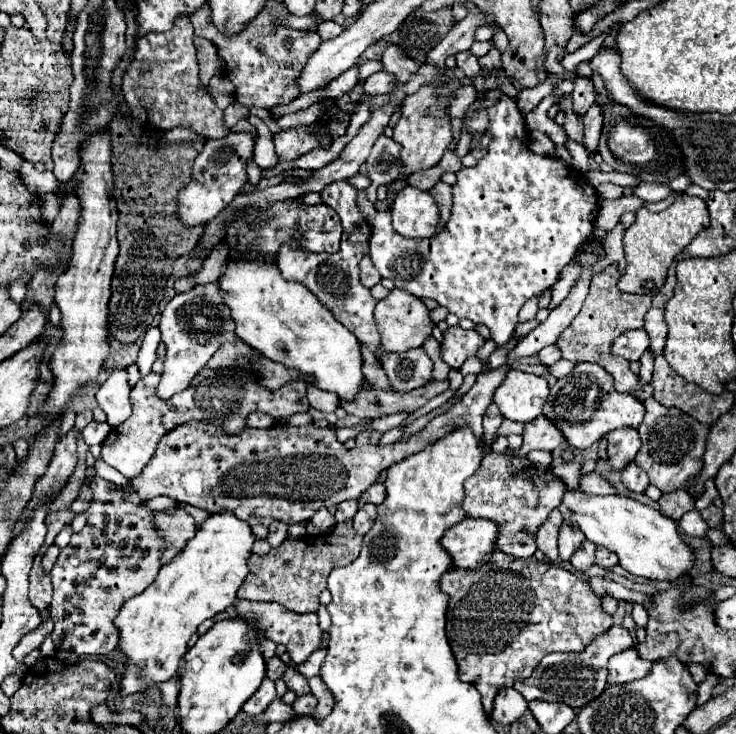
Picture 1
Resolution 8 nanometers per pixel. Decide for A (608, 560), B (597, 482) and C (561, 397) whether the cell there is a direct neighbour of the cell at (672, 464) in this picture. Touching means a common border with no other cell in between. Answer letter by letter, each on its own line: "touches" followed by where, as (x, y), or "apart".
A: apart
B: apart
C: touches (643, 415)

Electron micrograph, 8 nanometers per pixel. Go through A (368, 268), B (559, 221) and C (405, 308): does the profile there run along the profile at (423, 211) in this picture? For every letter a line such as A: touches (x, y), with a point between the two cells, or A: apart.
A: apart
B: touches (401, 234)
C: apart

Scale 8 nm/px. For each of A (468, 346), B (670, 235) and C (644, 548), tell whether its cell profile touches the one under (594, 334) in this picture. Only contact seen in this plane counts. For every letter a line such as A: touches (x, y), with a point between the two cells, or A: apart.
A: apart
B: touches (630, 292)
C: apart

